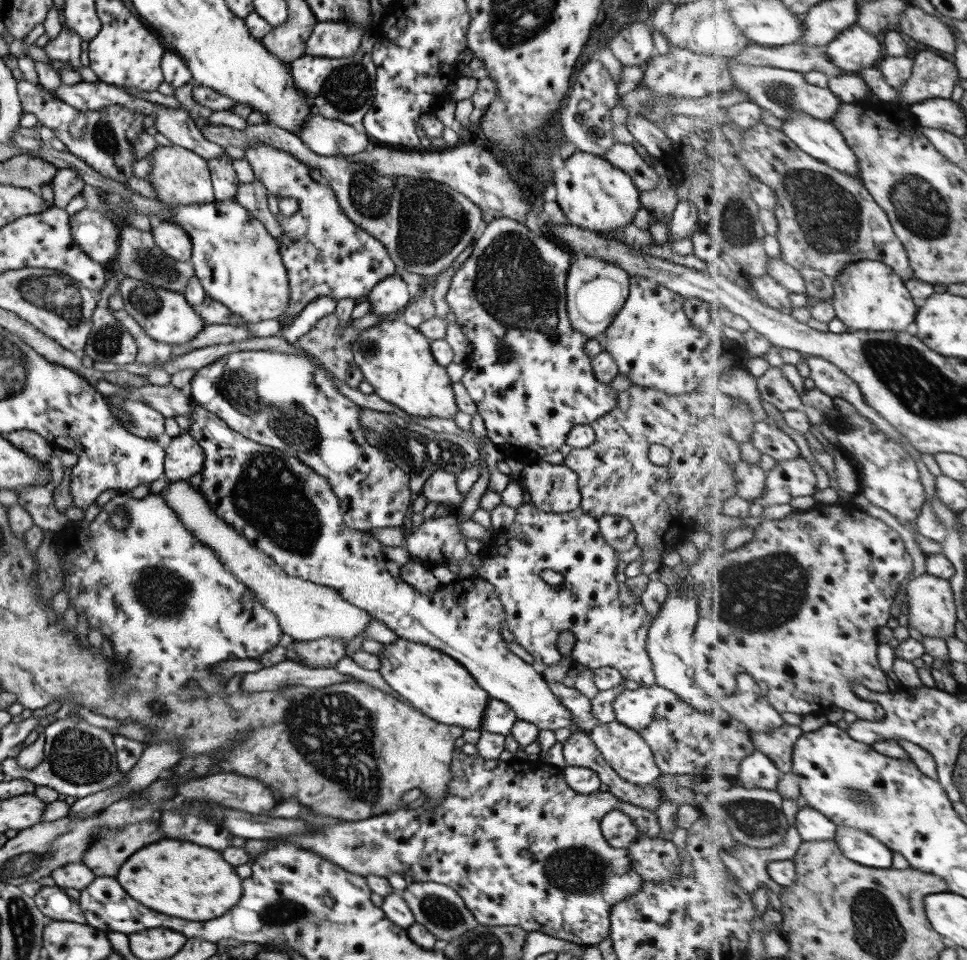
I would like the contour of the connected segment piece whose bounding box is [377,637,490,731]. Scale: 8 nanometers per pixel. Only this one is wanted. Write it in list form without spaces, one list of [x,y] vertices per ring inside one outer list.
[[[400,637],[385,644],[384,650],[377,655],[380,656],[378,672],[386,684],[410,701],[418,712],[440,724],[482,731],[479,725],[490,697],[455,658],[424,643]]]

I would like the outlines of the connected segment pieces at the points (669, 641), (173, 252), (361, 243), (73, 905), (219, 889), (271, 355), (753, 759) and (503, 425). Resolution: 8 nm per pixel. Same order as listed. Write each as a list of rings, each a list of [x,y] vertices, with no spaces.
[[[690,573],[685,574],[680,582],[680,592],[676,594],[675,591],[669,591],[658,614],[653,617],[646,639],[646,650],[653,664],[657,686],[673,691],[685,704],[691,705],[693,710],[710,713],[716,710],[719,703],[707,697],[707,693],[695,682],[693,633],[699,617],[698,604],[699,597],[690,581]]]
[[[160,223],[153,228],[152,234],[156,247],[162,249],[170,259],[181,262],[191,261],[190,238],[177,225]]]
[[[256,141],[245,148],[245,158],[250,161],[254,178],[262,181],[268,195],[280,199],[298,200],[298,211],[292,216],[276,216],[283,229],[277,242],[283,266],[290,284],[290,299],[284,313],[278,315],[278,322],[294,318],[302,309],[320,298],[328,296],[334,300],[354,298],[363,300],[367,294],[386,278],[396,274],[396,266],[386,248],[368,232],[360,229],[339,207],[332,187],[324,181],[310,176],[311,168],[296,155],[278,147]]]
[[[59,886],[40,887],[40,890],[33,896],[36,906],[47,920],[72,921],[86,923],[78,902],[68,896],[65,889]]]
[[[160,840],[140,848],[124,862],[115,877],[140,904],[194,922],[208,922],[226,914],[243,893],[242,879],[218,852],[178,840]]]
[[[280,351],[230,352],[204,368],[195,371],[191,380],[191,400],[216,414],[242,436],[292,454],[300,462],[322,476],[339,498],[342,518],[348,528],[369,532],[370,529],[399,527],[406,520],[406,512],[415,499],[410,490],[409,475],[400,469],[384,451],[368,443],[360,425],[362,407],[342,395],[332,381],[332,375],[306,353],[282,353]]]
[[[757,751],[744,760],[737,780],[743,781],[747,787],[760,787],[768,790],[779,790],[783,781],[783,770],[776,765],[774,759],[766,753]]]
[[[508,217],[491,218],[485,230],[481,232],[481,236],[473,242],[472,253],[470,253],[468,259],[455,271],[445,296],[452,319],[468,338],[472,348],[472,354],[466,362],[467,371],[464,373],[461,382],[467,388],[468,394],[476,403],[476,407],[478,407],[477,412],[483,418],[487,438],[490,438],[494,444],[499,446],[505,458],[514,458],[516,462],[522,462],[524,465],[532,465],[534,462],[539,462],[546,454],[560,450],[573,426],[590,424],[598,420],[598,417],[603,417],[616,408],[618,393],[610,387],[610,383],[600,382],[596,379],[591,363],[592,358],[588,357],[588,353],[586,353],[585,347],[590,339],[577,332],[568,318],[566,280],[571,266],[571,258],[571,254],[560,247],[559,243],[551,240],[545,234],[534,234],[523,222]]]

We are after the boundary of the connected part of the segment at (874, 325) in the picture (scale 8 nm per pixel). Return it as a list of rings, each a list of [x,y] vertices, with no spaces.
[[[860,260],[850,265],[843,274],[836,278],[836,296],[832,298],[837,316],[849,330],[866,332],[902,332],[914,324],[919,316],[918,300],[908,288],[907,280],[895,272],[892,266],[880,260]]]

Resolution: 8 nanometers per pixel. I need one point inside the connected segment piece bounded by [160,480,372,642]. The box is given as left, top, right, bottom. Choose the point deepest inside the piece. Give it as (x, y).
(306, 611)

